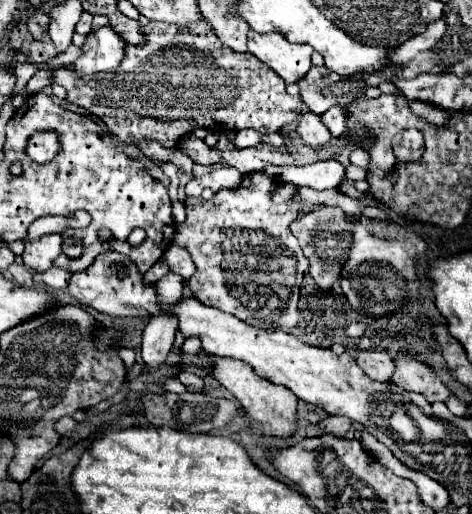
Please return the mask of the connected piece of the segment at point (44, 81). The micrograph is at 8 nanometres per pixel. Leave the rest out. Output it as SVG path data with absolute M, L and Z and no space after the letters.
M44 67L44 69L40 69L32 79L30 79L30 83L26 85L26 89L30 89L30 93L38 93L42 87L46 87L46 85L50 85L50 71L52 71L54 67Z

